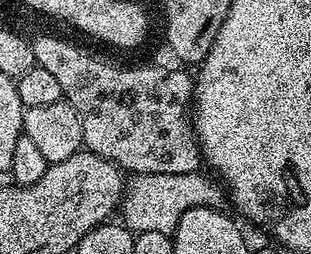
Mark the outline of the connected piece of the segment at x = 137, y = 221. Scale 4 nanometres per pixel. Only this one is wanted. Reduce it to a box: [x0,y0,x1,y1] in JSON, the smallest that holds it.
[120,171,228,235]

